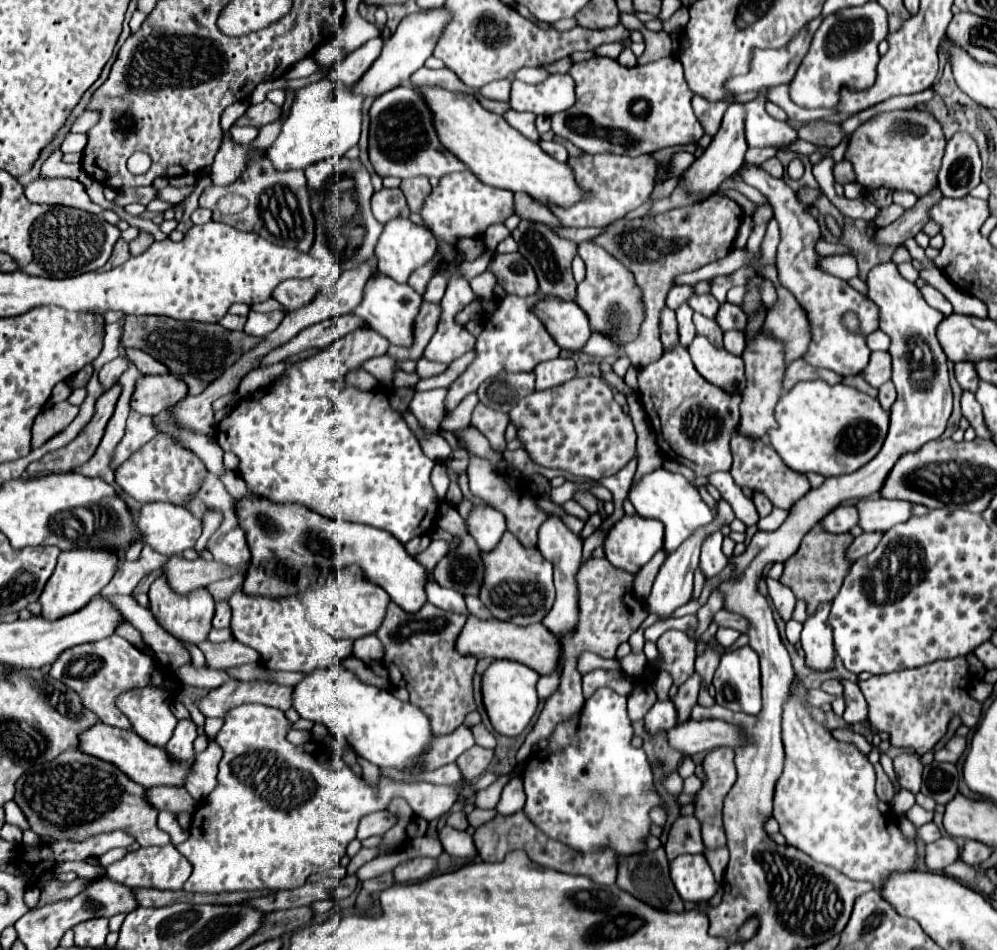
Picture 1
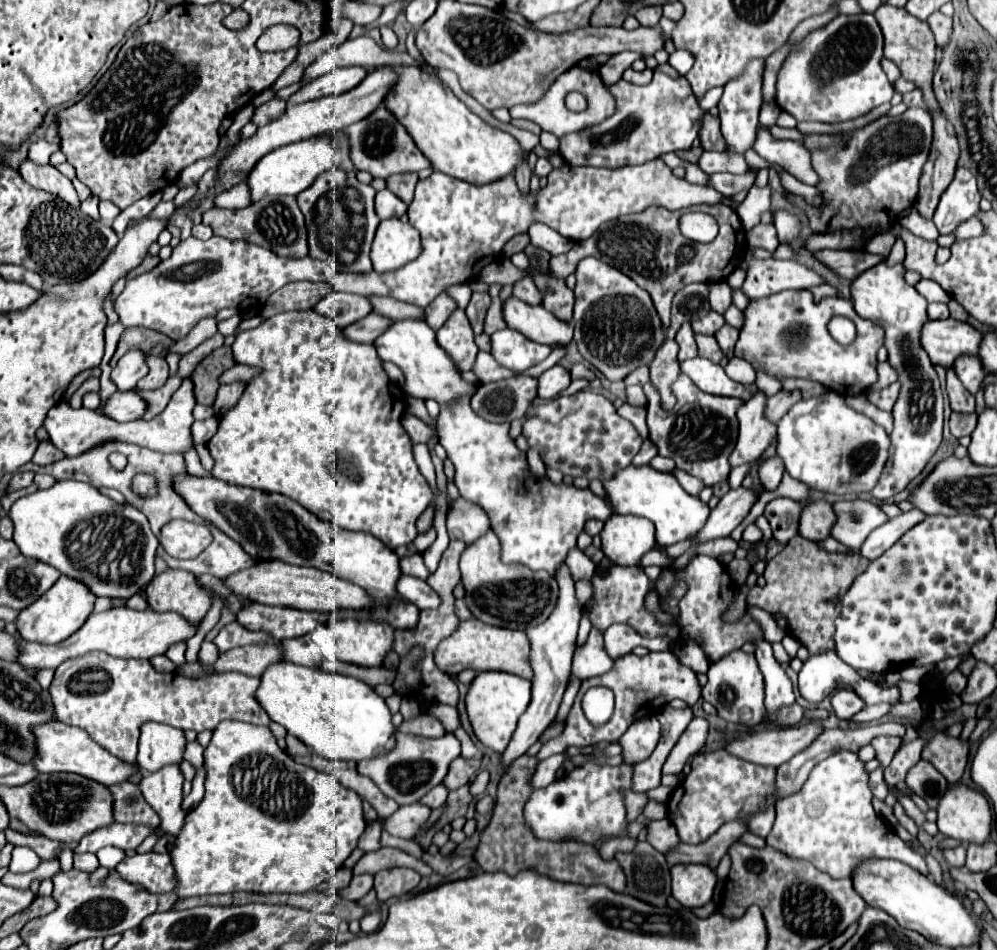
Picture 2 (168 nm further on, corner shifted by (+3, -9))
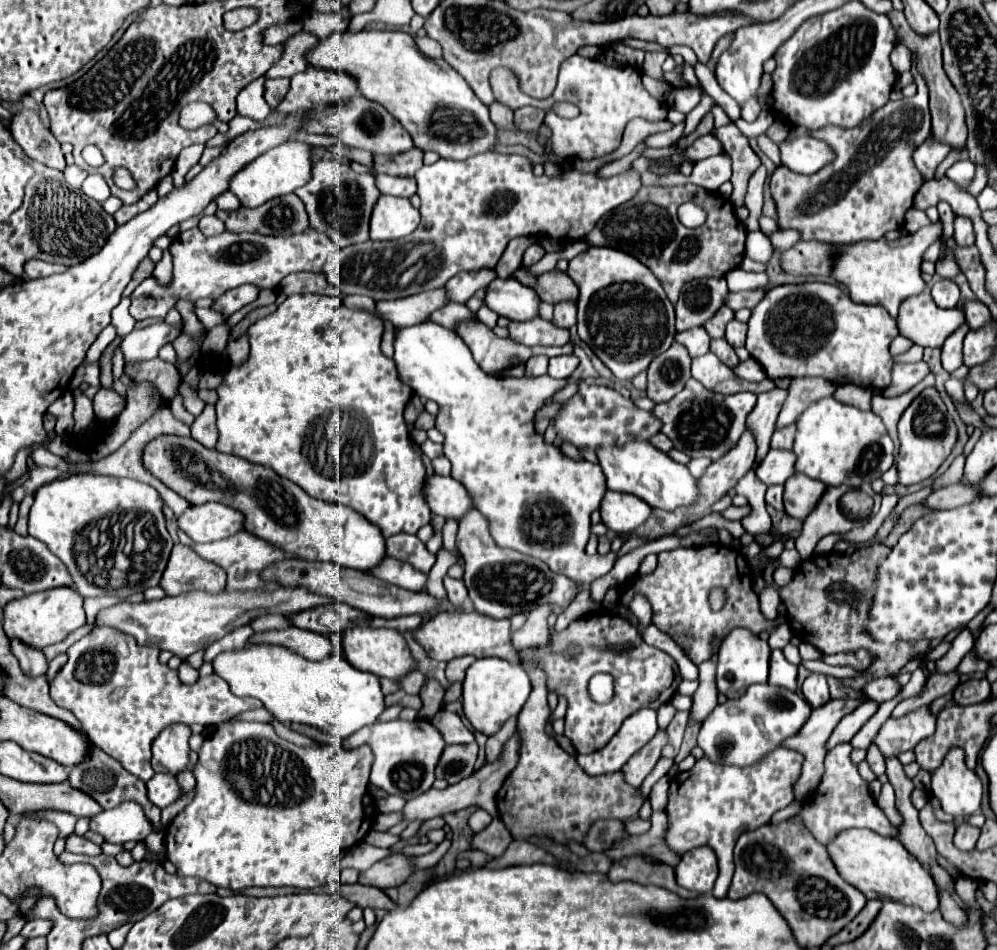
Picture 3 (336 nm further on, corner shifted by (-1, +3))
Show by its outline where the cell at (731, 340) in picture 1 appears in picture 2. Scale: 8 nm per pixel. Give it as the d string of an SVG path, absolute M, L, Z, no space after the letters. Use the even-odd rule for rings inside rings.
M732 358L726 366L726 374L734 382L740 382L740 384L754 384L754 380L756 380L756 372L754 372L752 364L742 358Z

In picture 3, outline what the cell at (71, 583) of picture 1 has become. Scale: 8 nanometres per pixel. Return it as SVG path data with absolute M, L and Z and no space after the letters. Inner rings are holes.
M70 586L50 588L38 594L26 594L18 600L12 600L4 606L4 632L8 638L20 638L22 642L44 648L56 642L62 642L70 632L86 624L84 614L84 596Z

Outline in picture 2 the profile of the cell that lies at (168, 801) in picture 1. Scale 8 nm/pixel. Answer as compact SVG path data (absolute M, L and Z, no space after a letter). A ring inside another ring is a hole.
M122 782L122 784L108 786L108 788L114 796L114 820L116 822L160 826L158 814L144 800L144 796L136 784Z

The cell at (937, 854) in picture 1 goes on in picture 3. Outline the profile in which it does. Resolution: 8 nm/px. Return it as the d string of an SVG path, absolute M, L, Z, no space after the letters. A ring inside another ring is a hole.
M960 824L954 834L954 844L958 846L958 850L974 850L976 840L978 840L978 832L980 832L980 828Z

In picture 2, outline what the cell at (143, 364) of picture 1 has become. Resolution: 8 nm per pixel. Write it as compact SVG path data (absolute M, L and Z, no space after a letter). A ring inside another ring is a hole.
M152 356L148 360L148 364L150 364L150 374L138 382L138 388L140 390L162 388L164 382L168 380L168 364L166 364L166 360L160 358L160 356Z

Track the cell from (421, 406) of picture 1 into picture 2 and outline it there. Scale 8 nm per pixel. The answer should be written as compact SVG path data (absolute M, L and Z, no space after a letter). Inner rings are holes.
M416 444L412 452L414 452L414 460L416 460L416 464L418 464L418 468L420 468L422 476L428 480L430 488L438 488L438 486L436 486L436 472L434 472L434 464L432 464L432 460L430 460L430 452L428 452L426 444Z

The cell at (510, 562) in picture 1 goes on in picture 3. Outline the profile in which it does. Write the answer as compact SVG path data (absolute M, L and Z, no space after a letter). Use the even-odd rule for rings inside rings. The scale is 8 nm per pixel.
M470 510L458 526L458 550L464 556L464 584L476 612L492 618L512 618L520 612L530 614L542 604L564 608L574 600L576 584L570 578L552 572L538 558L498 548L490 536L486 516L482 516L478 510Z

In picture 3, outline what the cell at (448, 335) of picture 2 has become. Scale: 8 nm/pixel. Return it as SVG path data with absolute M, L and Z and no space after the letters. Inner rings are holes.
M472 314L470 320L464 320L456 326L458 336L468 344L476 364L484 368L484 372L502 372L510 368L510 358L520 356L522 362L526 362L530 356L560 356L570 354L574 344L568 342L566 346L538 346L538 348L526 348L520 344L514 344L510 338L502 340L498 338L486 324L482 324L476 314Z

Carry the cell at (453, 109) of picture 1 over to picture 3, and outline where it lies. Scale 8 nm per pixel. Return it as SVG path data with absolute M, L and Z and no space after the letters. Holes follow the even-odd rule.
M360 30L356 34L334 32L308 52L308 64L350 72L358 80L362 96L390 110L424 152L436 152L448 160L466 160L492 152L498 140L498 128L490 120L488 106L474 96L472 88L450 64L426 58L410 38L406 32L384 30Z

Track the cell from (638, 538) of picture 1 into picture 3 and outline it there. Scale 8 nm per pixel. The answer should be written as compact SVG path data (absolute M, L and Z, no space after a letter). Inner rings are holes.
M608 490L602 500L600 514L602 524L614 534L632 534L650 518L652 508L636 496L626 496Z

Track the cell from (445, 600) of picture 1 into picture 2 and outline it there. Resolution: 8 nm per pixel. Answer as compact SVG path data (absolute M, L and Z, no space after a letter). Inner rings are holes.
M402 574L398 578L398 596L402 596L402 600L406 600L406 602L416 604L420 610L440 606L438 594L424 580L406 576L406 574Z

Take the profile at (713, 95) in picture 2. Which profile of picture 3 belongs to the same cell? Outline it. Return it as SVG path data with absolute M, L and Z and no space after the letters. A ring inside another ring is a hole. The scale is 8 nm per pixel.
M688 86L682 90L672 90L668 96L668 104L670 108L678 110L678 112L692 112L702 100L702 86Z

